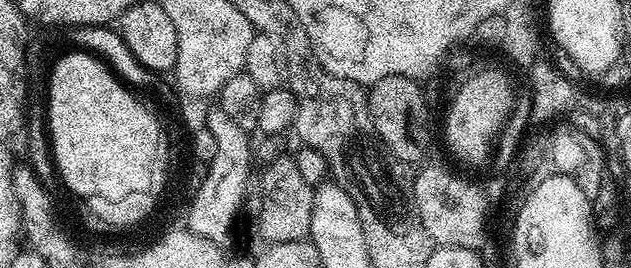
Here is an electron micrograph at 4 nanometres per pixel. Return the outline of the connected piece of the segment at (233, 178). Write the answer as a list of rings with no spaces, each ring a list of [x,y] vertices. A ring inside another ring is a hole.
[[[219,107],[209,110],[206,119],[208,131],[212,131],[212,139],[216,139],[216,155],[208,163],[210,169],[202,186],[196,189],[190,203],[188,227],[194,233],[199,233],[209,241],[225,242],[230,233],[238,212],[244,209],[246,200],[246,184],[248,183],[252,168],[251,138]]]

